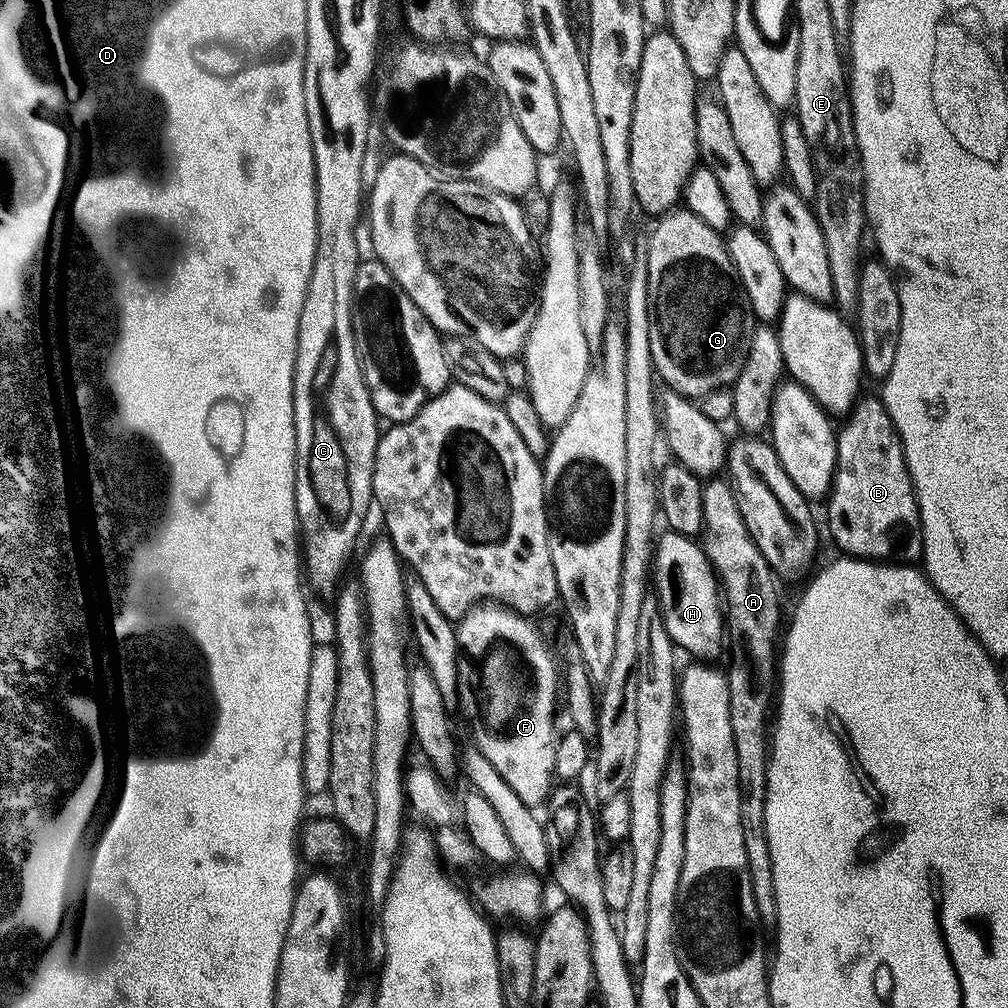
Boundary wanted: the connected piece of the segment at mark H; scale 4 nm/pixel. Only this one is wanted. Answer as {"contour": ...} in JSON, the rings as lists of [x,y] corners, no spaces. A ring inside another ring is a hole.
{"contour":[[[663,531],[662,536],[660,535],[657,537],[657,540],[654,544],[653,549],[653,559],[652,559],[652,584],[654,589],[654,594],[658,597],[658,603],[660,605],[661,610],[661,616],[663,616],[663,621],[666,622],[666,634],[670,637],[672,640],[673,645],[677,649],[683,650],[685,648],[688,652],[693,652],[693,657],[696,658],[703,658],[705,661],[712,662],[715,660],[712,660],[715,658],[716,655],[720,652],[720,628],[722,632],[722,623],[724,620],[724,612],[722,609],[722,596],[720,593],[720,585],[719,580],[717,578],[716,573],[714,573],[714,569],[711,566],[703,547],[696,543],[691,537],[680,535],[677,532],[669,532],[669,531]]]}

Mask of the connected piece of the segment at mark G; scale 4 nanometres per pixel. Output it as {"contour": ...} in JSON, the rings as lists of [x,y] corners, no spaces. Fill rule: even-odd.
{"contour":[[[687,210],[665,212],[653,224],[656,225],[652,228],[652,237],[646,240],[649,254],[649,348],[646,352],[652,356],[655,375],[660,375],[669,389],[690,401],[700,402],[715,391],[736,383],[758,321],[721,233]]]}

